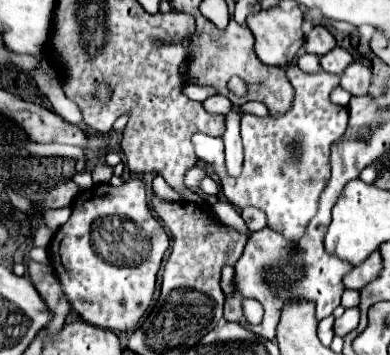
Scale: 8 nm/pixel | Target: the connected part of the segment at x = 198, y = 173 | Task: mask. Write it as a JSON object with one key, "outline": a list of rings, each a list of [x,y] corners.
{"outline":[[[196,166],[196,168],[192,168],[192,170],[186,174],[184,182],[186,182],[186,186],[188,186],[188,188],[192,188],[194,192],[198,192],[198,190],[200,190],[200,180],[202,180],[204,176],[208,176],[208,174],[206,174],[202,168],[198,168],[198,166]]]}

